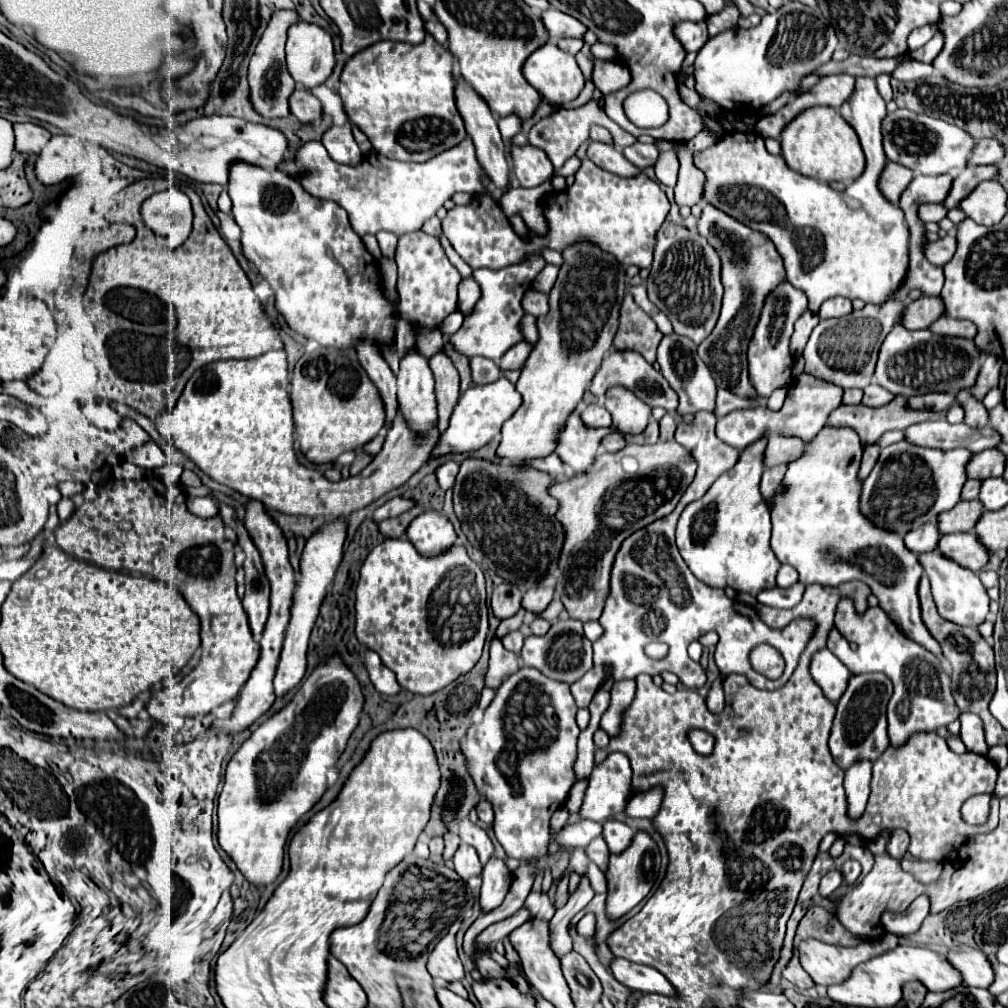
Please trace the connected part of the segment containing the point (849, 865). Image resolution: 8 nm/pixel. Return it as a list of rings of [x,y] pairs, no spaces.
[[[846,862],[842,866],[842,874],[844,874],[844,884],[852,886],[856,882],[856,878],[860,876],[862,868],[860,862]]]

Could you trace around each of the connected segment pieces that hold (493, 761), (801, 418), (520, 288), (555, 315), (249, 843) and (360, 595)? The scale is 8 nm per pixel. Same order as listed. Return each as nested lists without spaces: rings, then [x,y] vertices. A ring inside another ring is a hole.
[[[522,666],[508,680],[500,684],[492,704],[486,708],[480,724],[474,724],[462,744],[462,752],[468,758],[470,776],[478,786],[478,792],[492,802],[494,808],[494,832],[498,842],[504,846],[506,856],[518,860],[538,860],[548,856],[548,846],[554,840],[560,848],[584,848],[592,838],[602,834],[602,824],[581,820],[577,824],[562,828],[562,836],[550,836],[550,816],[564,804],[570,788],[576,782],[574,762],[576,762],[576,740],[580,728],[574,720],[576,704],[566,682],[552,680],[534,668]]]
[[[800,374],[796,378],[796,382],[790,386],[786,402],[782,406],[782,410],[772,412],[768,408],[740,408],[740,410],[732,410],[726,416],[718,418],[716,424],[716,436],[742,450],[746,448],[750,442],[754,442],[754,438],[762,438],[762,434],[784,434],[784,436],[798,436],[802,440],[810,440],[824,428],[828,416],[832,410],[836,410],[842,404],[842,394],[844,390],[832,382],[826,382],[822,378],[816,378],[812,374]]]
[[[530,256],[526,262],[508,266],[502,270],[486,270],[486,268],[474,270],[474,280],[482,288],[482,296],[480,296],[474,312],[470,316],[466,316],[462,328],[454,336],[450,336],[450,342],[458,350],[462,350],[462,354],[466,354],[470,358],[486,356],[498,364],[502,354],[524,338],[522,330],[520,330],[520,320],[526,314],[522,308],[522,296],[528,290],[528,284],[534,282],[534,278],[542,272],[544,266],[546,266],[546,262],[540,256]]]
[[[582,244],[582,246],[568,246],[564,252],[562,252],[562,256],[564,256],[564,266],[560,268],[560,274],[558,274],[558,280],[556,280],[556,284],[554,284],[554,288],[550,290],[550,312],[546,314],[546,316],[540,316],[538,318],[538,332],[540,332],[540,340],[538,340],[538,344],[534,346],[534,350],[532,350],[532,354],[530,354],[530,358],[526,360],[526,366],[522,368],[522,372],[520,372],[520,378],[518,378],[518,382],[516,382],[516,390],[520,392],[520,396],[522,396],[522,406],[516,410],[516,414],[502,426],[502,442],[500,442],[500,446],[498,446],[498,450],[496,450],[496,454],[500,456],[500,458],[504,458],[504,460],[508,460],[512,466],[516,466],[516,468],[526,468],[528,466],[528,460],[532,460],[532,458],[546,458],[546,456],[550,456],[554,450],[556,450],[556,444],[558,444],[558,436],[560,436],[560,432],[564,430],[564,424],[566,424],[566,420],[568,420],[568,416],[576,410],[576,406],[578,406],[578,402],[582,400],[582,396],[584,396],[584,392],[586,392],[586,388],[588,388],[588,384],[590,384],[590,380],[594,378],[594,374],[584,374],[584,370],[580,370],[580,368],[584,368],[584,364],[598,364],[598,368],[600,368],[600,362],[602,362],[602,358],[604,358],[604,354],[612,348],[612,340],[614,340],[614,334],[616,334],[616,328],[618,328],[618,310],[620,310],[620,304],[622,304],[622,298],[624,298],[624,266],[618,266],[618,262],[614,262],[612,258],[610,258],[610,254],[602,254],[596,246],[586,246],[586,244]]]
[[[332,658],[330,662],[314,668],[312,676],[308,676],[292,702],[258,726],[232,756],[226,768],[224,788],[218,798],[218,844],[234,860],[250,884],[268,886],[280,876],[288,834],[326,792],[326,774],[332,766],[336,766],[352,730],[358,726],[362,702],[364,698],[354,674],[340,658]]]
[[[388,538],[364,560],[356,586],[356,638],[364,648],[374,650],[384,666],[394,670],[404,690],[414,694],[434,694],[454,678],[470,672],[480,660],[486,636],[488,610],[484,574],[478,564],[470,560],[460,542],[452,544],[440,556],[422,556],[408,540]]]

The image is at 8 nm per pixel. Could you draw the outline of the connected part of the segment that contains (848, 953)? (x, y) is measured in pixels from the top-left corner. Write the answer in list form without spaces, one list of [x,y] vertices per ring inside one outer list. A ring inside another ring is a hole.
[[[884,934],[884,936],[878,938],[878,940],[862,942],[862,944],[854,946],[854,948],[832,946],[832,944],[820,942],[820,940],[816,940],[816,938],[806,938],[806,940],[800,942],[800,948],[798,948],[798,950],[800,950],[802,968],[812,976],[812,980],[814,980],[816,984],[830,986],[830,984],[840,984],[840,982],[844,982],[844,980],[852,974],[852,970],[854,970],[858,964],[862,964],[862,962],[866,962],[866,960],[878,956],[878,954],[884,954],[884,952],[892,950],[894,946],[898,946],[898,938],[896,938],[894,934]]]

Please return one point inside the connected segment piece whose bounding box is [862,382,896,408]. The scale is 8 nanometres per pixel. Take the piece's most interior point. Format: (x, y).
(875, 395)

